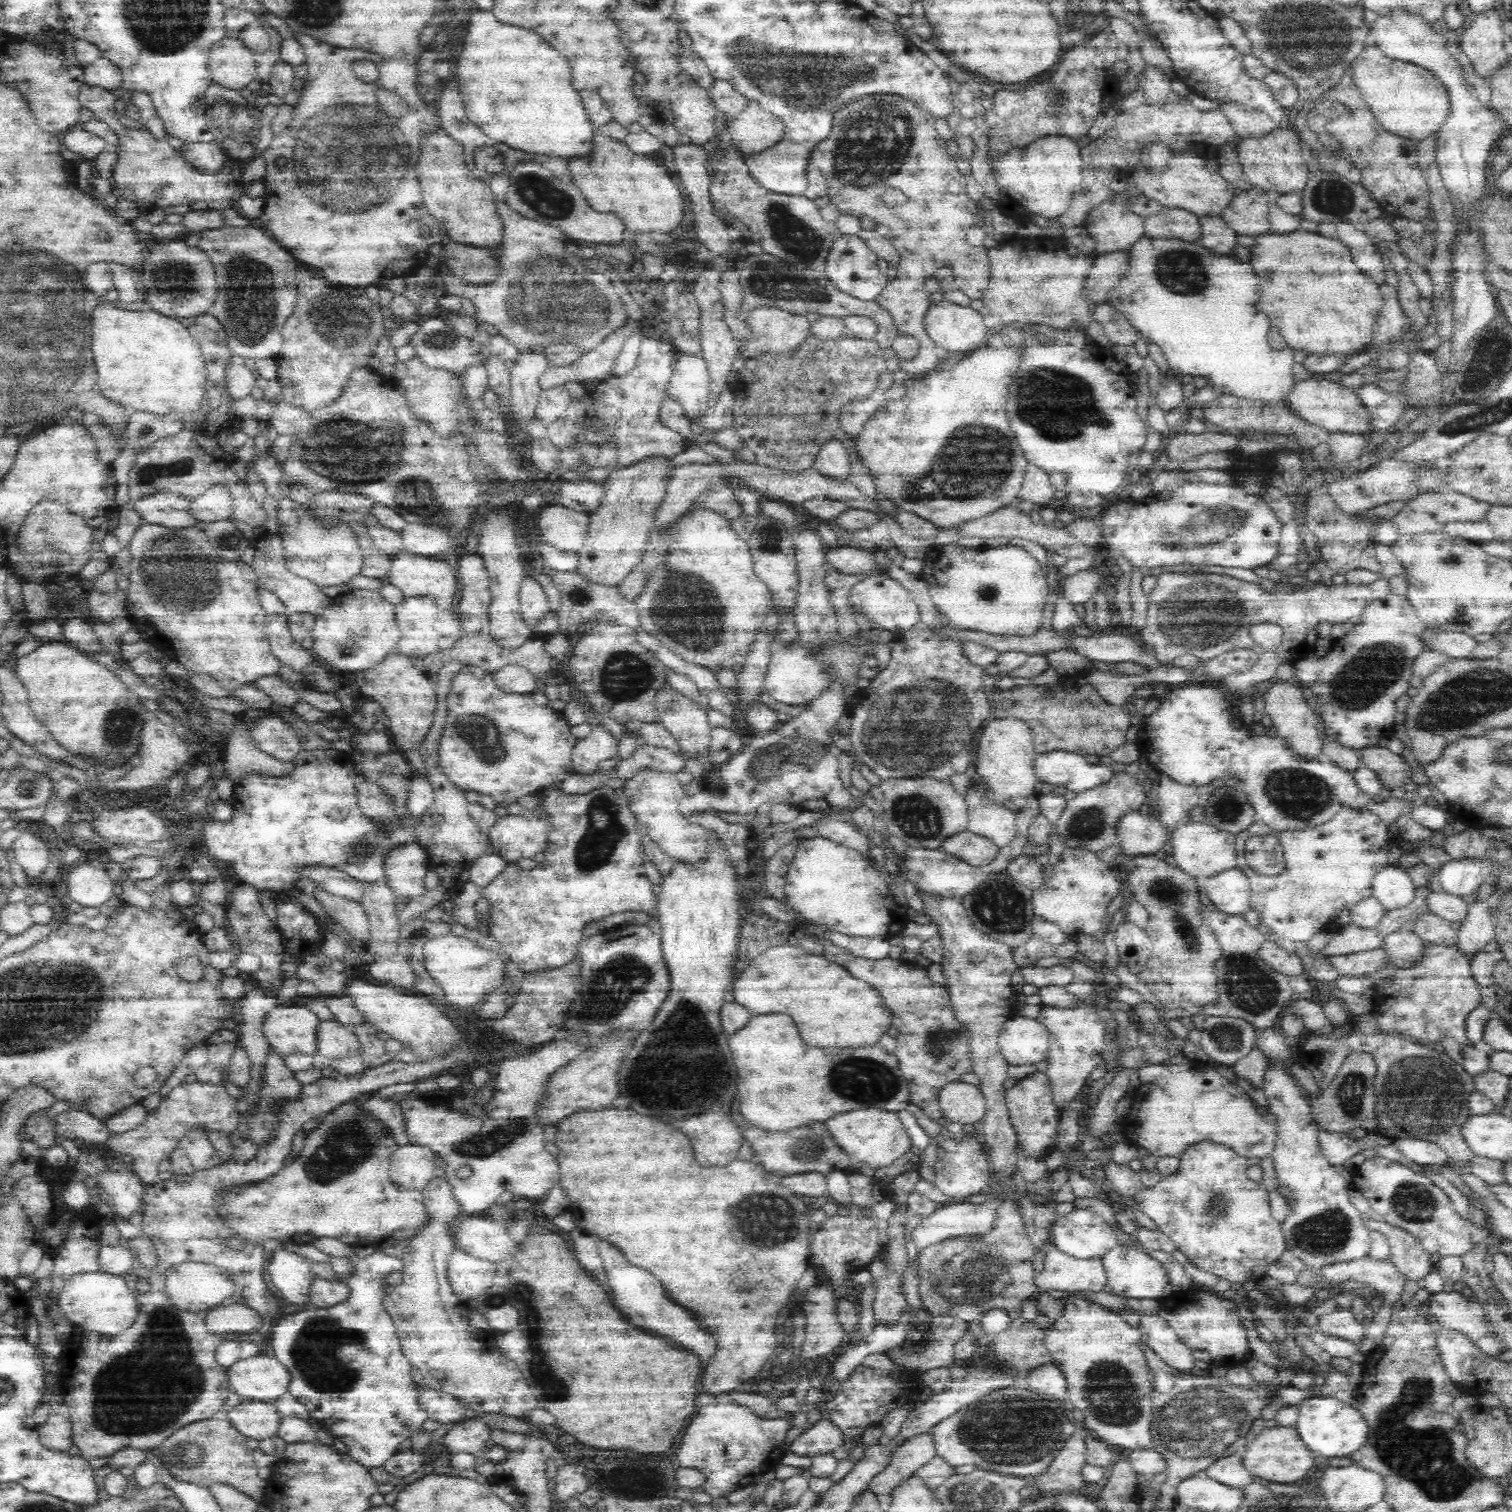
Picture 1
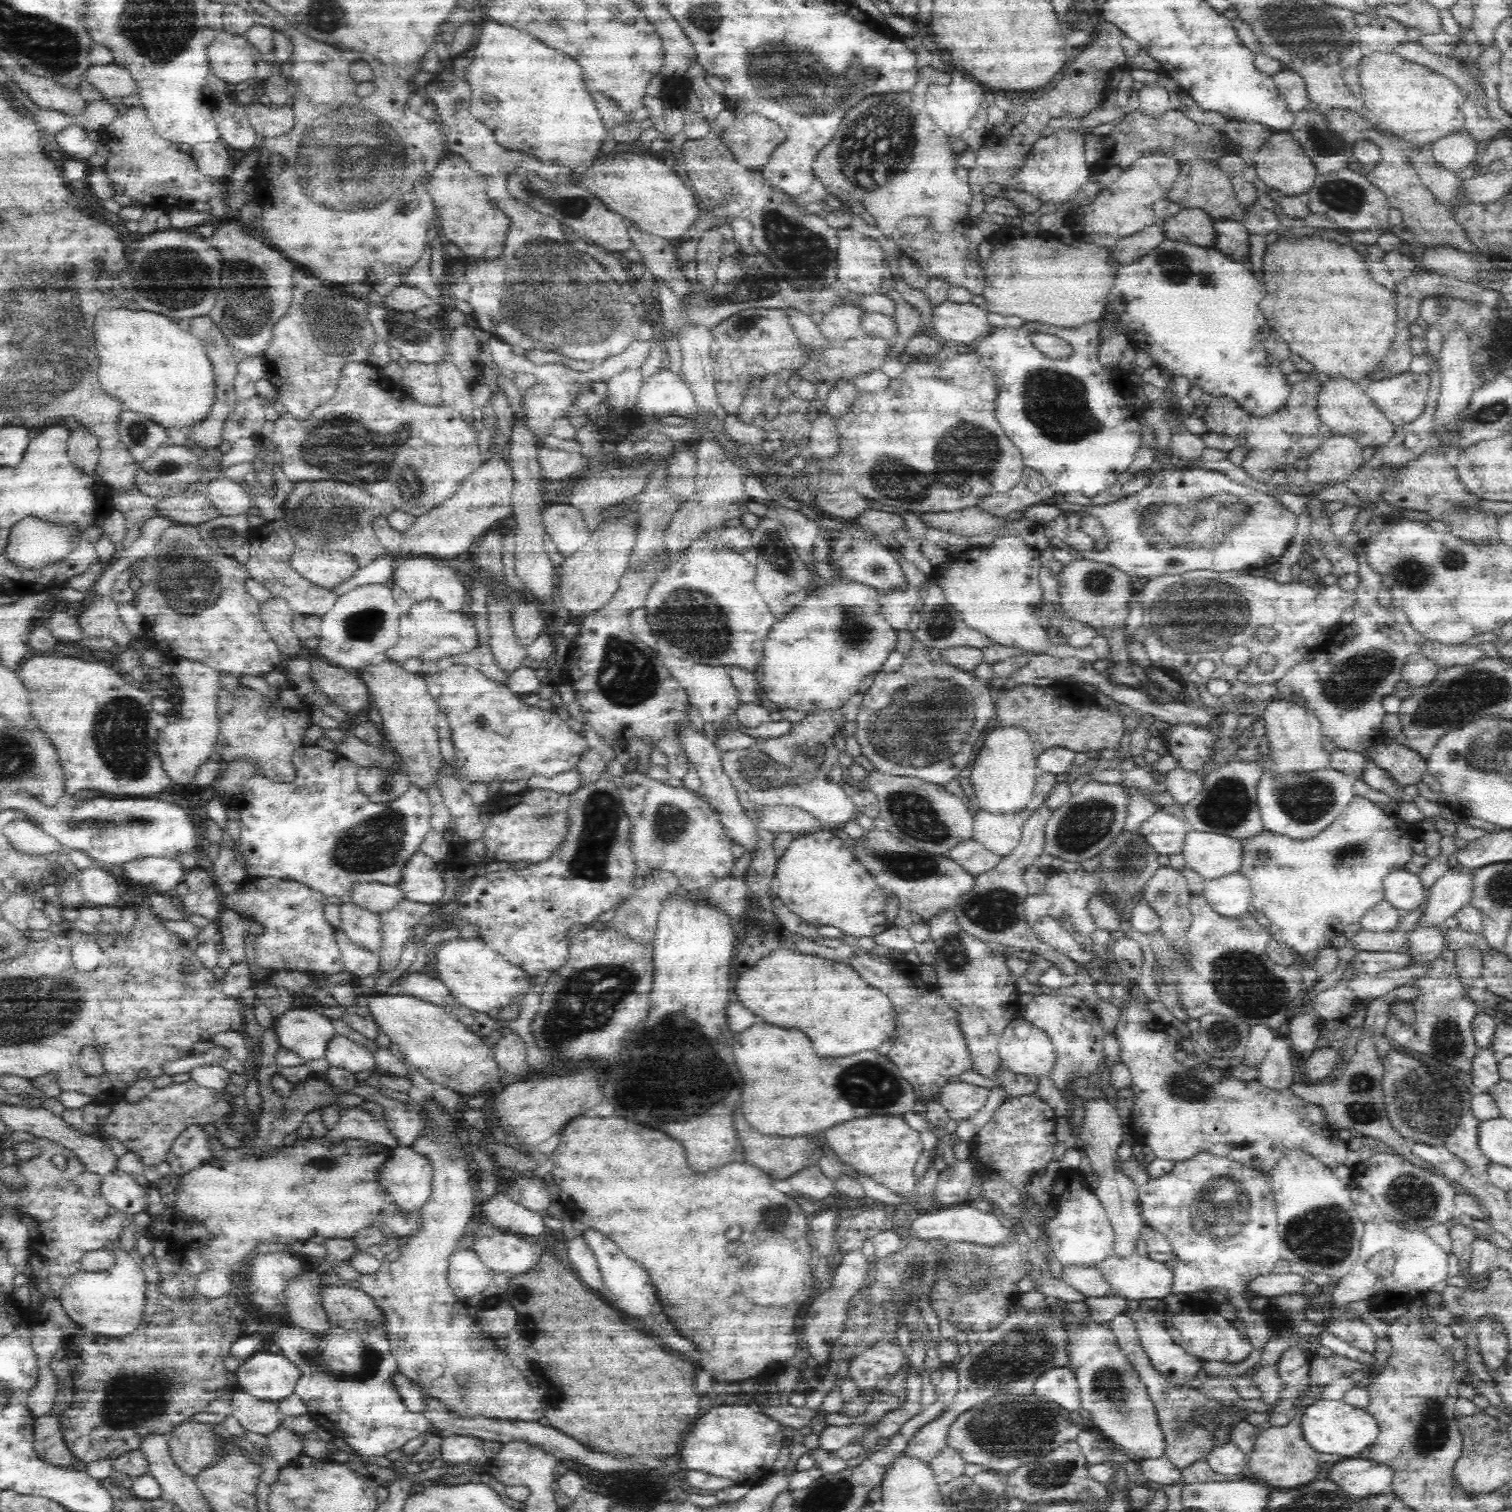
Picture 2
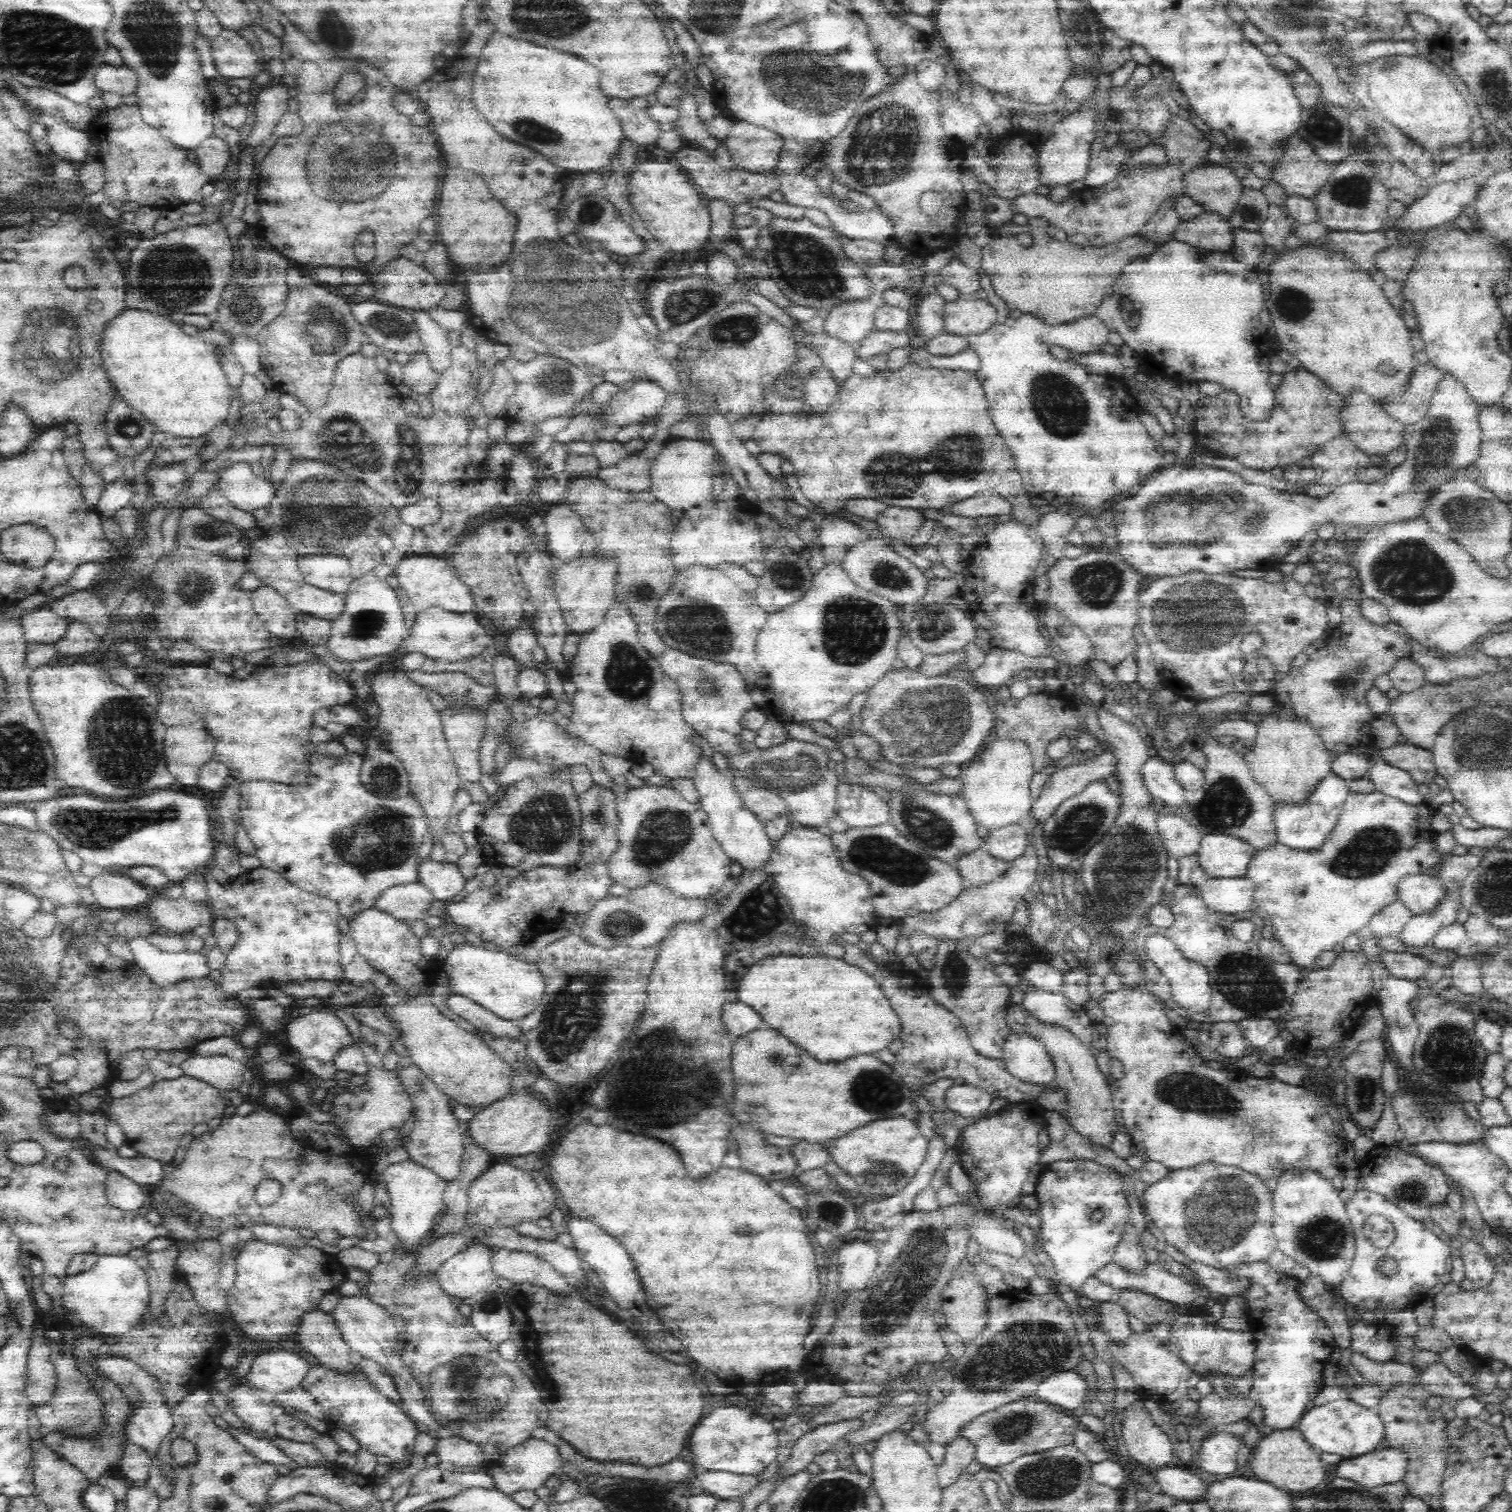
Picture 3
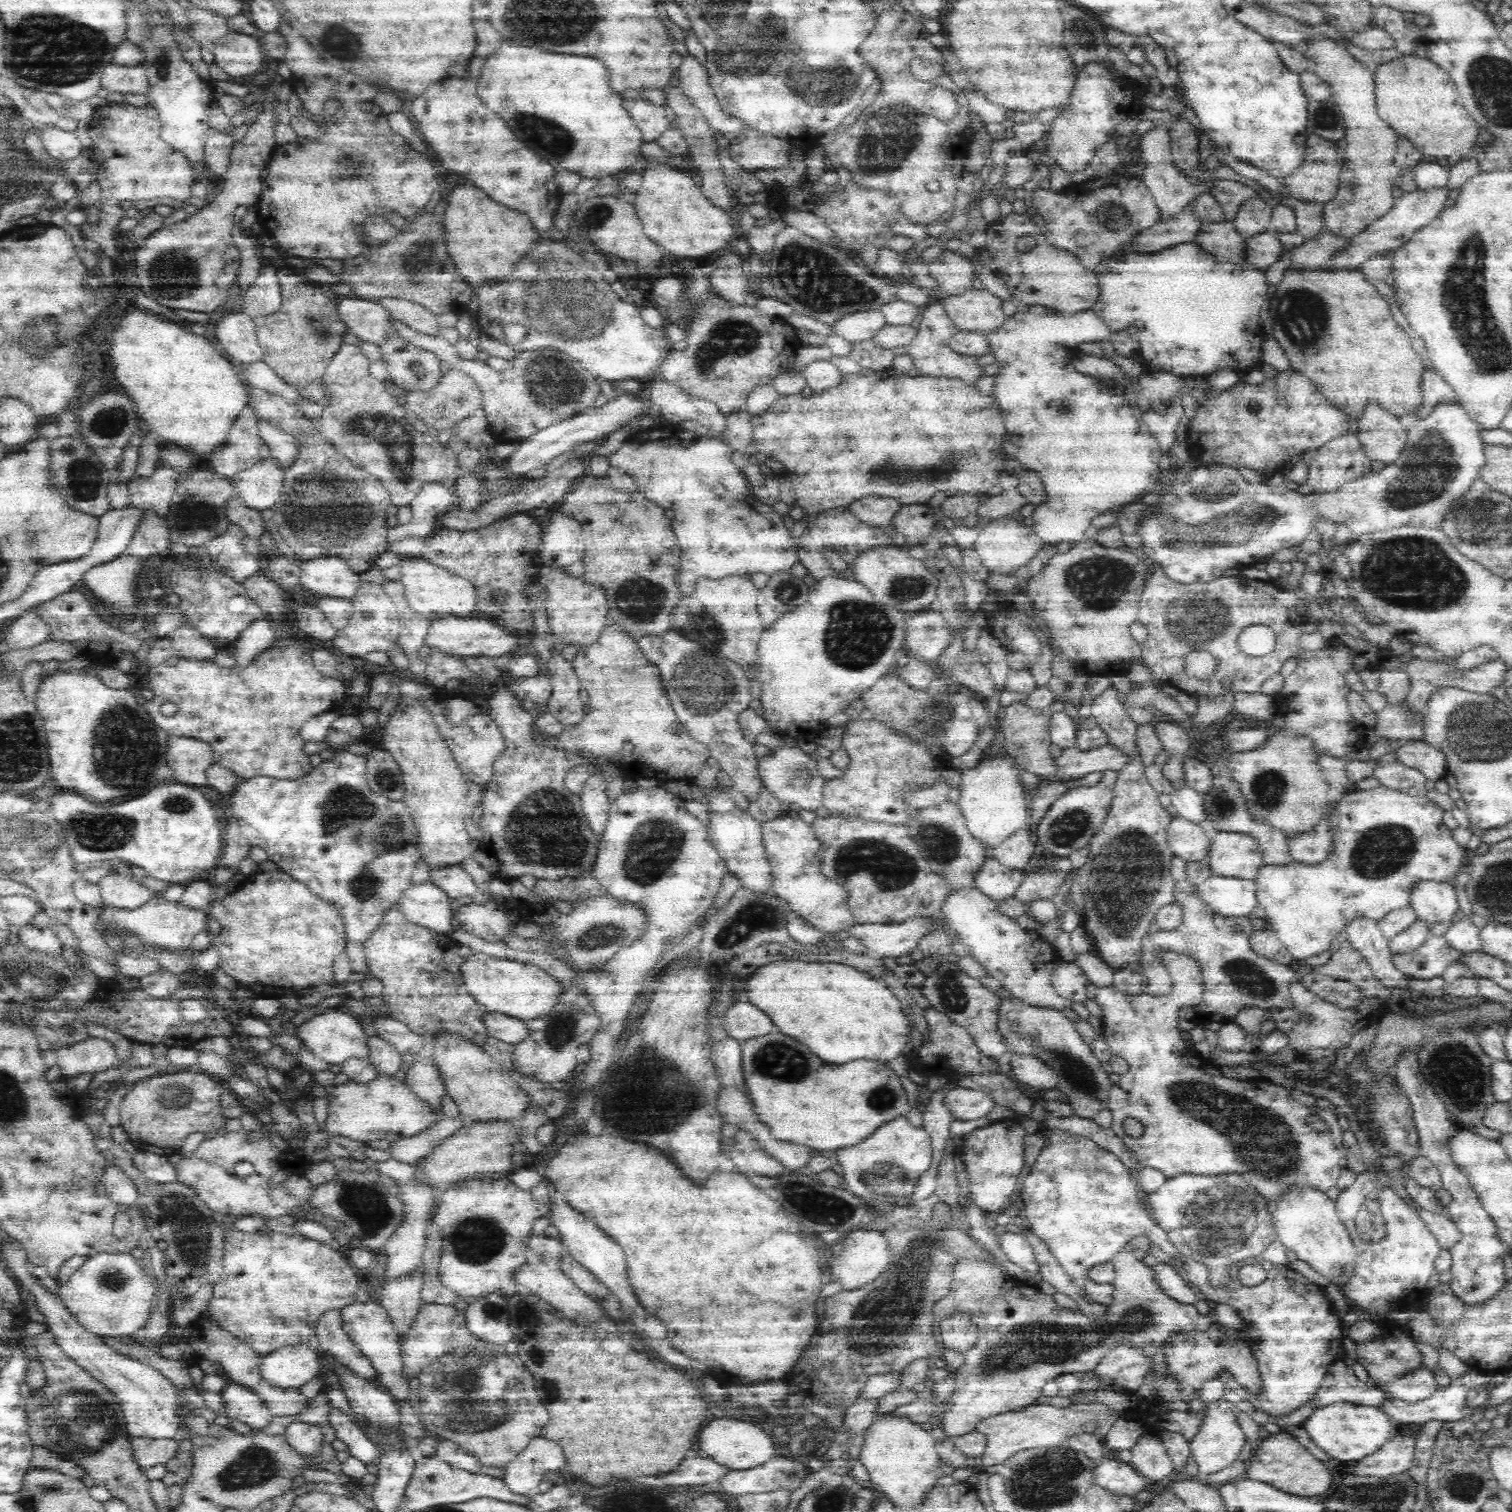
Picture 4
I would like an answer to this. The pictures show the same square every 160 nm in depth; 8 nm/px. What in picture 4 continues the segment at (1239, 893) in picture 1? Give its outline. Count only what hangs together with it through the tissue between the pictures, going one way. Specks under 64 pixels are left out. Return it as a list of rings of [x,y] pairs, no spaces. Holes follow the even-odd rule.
[[[1196,861],[1187,862],[1185,868],[1185,879],[1198,889],[1201,899],[1216,915],[1238,918],[1258,913],[1255,880],[1210,875],[1204,864],[1198,864]]]

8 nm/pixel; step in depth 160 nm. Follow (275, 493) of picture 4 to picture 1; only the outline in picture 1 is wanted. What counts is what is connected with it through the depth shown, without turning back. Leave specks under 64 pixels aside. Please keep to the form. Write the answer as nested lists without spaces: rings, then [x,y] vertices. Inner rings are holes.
[[[214,486],[198,498],[191,499],[187,511],[196,522],[200,522],[201,527],[205,527],[233,516],[232,507],[228,491],[223,486]]]

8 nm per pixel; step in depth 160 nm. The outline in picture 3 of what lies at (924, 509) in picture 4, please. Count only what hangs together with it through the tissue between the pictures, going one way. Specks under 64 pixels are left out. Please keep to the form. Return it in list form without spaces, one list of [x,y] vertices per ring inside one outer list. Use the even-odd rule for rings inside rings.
[[[886,507],[873,521],[887,540],[894,538],[895,542],[905,542],[918,532],[924,519],[922,512],[912,508]]]

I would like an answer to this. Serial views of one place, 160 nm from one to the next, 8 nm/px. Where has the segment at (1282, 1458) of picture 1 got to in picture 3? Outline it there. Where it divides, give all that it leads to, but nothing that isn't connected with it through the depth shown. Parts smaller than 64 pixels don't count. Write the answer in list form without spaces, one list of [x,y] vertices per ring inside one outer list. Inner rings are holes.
[[[1296,1428],[1275,1430],[1271,1434],[1262,1435],[1248,1465],[1256,1479],[1287,1492],[1312,1490],[1314,1486],[1324,1484],[1322,1480],[1328,1474],[1328,1464],[1320,1462],[1320,1452],[1315,1451]]]

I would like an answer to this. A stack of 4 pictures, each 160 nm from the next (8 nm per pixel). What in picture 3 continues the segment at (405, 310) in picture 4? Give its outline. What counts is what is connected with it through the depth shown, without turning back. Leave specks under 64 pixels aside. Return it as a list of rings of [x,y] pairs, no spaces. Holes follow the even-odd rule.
[[[410,310],[418,325],[418,333],[422,337],[425,354],[432,368],[438,374],[446,372],[451,365],[451,344],[446,331],[424,310]]]

